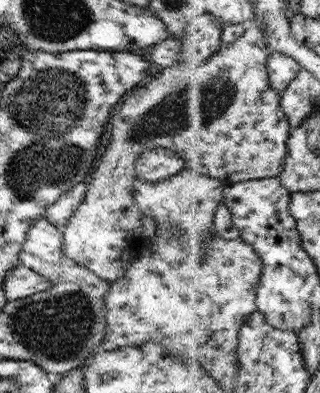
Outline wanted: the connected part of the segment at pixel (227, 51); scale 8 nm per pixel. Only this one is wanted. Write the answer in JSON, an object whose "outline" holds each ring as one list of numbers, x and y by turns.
{"outline":[[255,18,243,36,225,44,215,57,205,63,173,64,161,68,156,77,147,79,123,98,110,120,110,144,98,167,90,174,85,199,62,229,63,250,71,261,112,282,124,277,141,253,150,249,151,240,143,236,142,213,135,205,133,193,136,178,134,167,140,156,139,139,143,145,151,143,154,147,177,152,186,170,199,170,229,184,281,176,289,155,292,122,285,111,281,92,271,84,269,63,273,55,273,48,267,42,267,24,263,18]]}

